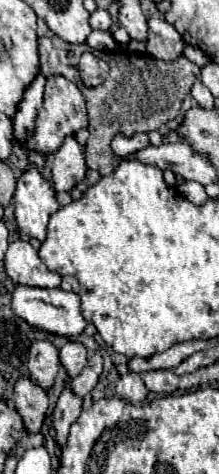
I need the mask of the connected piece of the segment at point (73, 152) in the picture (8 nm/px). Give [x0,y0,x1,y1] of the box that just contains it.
[52,135,88,191]

